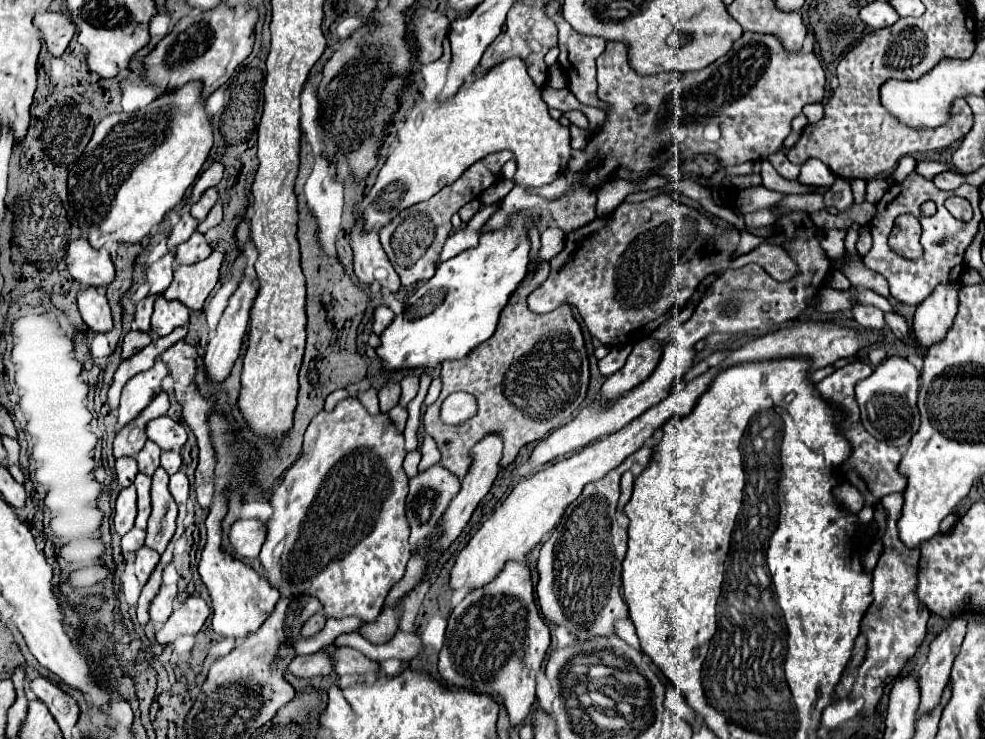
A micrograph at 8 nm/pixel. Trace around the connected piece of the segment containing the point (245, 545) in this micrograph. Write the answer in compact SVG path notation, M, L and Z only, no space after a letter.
M241 519L231 527L229 539L241 557L255 559L267 537L267 525L259 519Z

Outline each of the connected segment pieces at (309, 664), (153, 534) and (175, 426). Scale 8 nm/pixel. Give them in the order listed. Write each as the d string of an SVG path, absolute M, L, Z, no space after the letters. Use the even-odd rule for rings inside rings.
M313 653L313 655L303 655L303 657L295 657L287 671L295 677L303 677L303 679L313 679L317 675L329 675L333 671L333 661L329 661L327 653Z
M159 467L153 475L153 485L151 485L153 513L149 517L147 539L145 539L145 545L155 549L157 553L163 553L167 549L167 543L175 533L177 503L173 501L167 485L169 485L169 475L163 467Z
M171 417L153 419L147 425L147 437L161 447L161 451L181 449L187 441L187 433L181 423L175 423Z

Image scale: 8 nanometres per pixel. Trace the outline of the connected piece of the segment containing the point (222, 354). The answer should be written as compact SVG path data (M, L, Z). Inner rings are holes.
M243 275L239 287L235 289L235 293L229 297L229 303L219 319L219 325L217 325L217 333L215 337L209 341L207 345L207 353L205 353L205 367L207 367L207 375L213 383L223 383L225 377L231 373L231 367L241 351L241 345L243 345L243 337L247 333L247 325L249 325L249 313L251 313L251 307L253 307L253 301L257 297L257 291L259 291L259 283L255 277L251 275Z

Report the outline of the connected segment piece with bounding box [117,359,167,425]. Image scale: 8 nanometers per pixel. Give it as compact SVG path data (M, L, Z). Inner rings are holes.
M157 359L153 369L135 375L123 387L121 405L117 413L121 425L129 425L133 419L137 419L137 413L141 413L141 409L145 409L145 405L149 405L149 401L153 401L157 393L161 393L161 381L165 375L167 367L163 365L161 359Z

